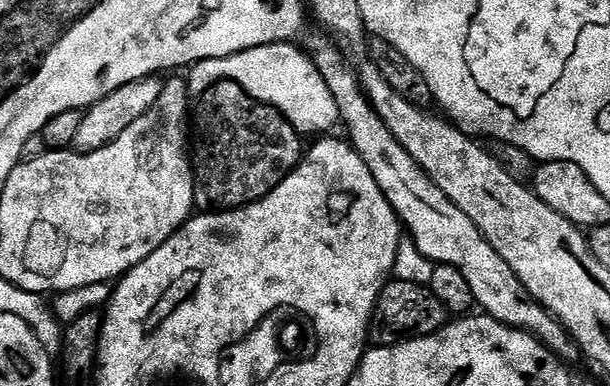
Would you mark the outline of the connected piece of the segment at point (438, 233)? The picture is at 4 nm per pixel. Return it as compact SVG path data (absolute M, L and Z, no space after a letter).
M330 37L315 38L311 42L310 53L313 55L315 67L321 72L325 84L329 84L329 92L333 92L333 100L337 100L337 112L342 129L347 129L346 137L349 144L365 160L365 168L369 168L369 173L373 175L373 180L377 180L377 188L389 200L393 212L398 216L402 229L409 233L409 240L417 244L421 256L425 256L430 262L440 266L452 266L465 276L466 283L473 290L475 306L478 307L486 317L495 318L501 324L511 326L514 330L524 330L527 334L532 334L540 342L546 344L554 354L559 355L564 360L570 360L577 354L577 347L571 341L571 335L547 313L547 310L540 302L536 302L526 288L517 280L517 276L501 260L501 256L485 240L485 236L429 180L426 172L397 144L393 132L385 128L381 116L372 108L367 101L362 86L357 81L357 74L343 63L343 54L334 46L336 43Z

